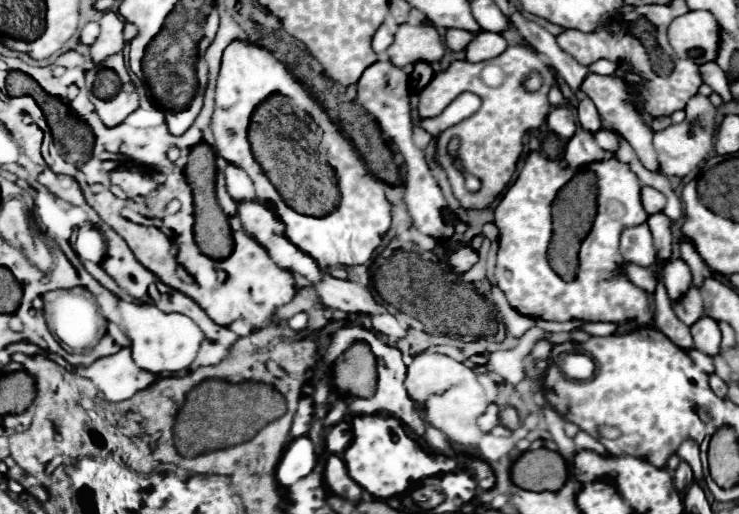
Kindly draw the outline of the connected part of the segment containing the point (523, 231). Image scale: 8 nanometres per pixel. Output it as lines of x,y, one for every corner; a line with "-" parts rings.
531,151
515,179
515,183
507,189
503,199
499,201
495,209
495,225
499,227
499,251
497,251
497,267
495,267
495,277
499,289
505,293
509,305
533,319
541,317
545,321
571,321
571,319
581,319
587,323
625,323
634,320
638,326
650,326
653,322
653,315
649,310
650,296
641,287
631,283
625,275
625,259
619,253
619,235
625,227
629,225
641,225
647,221
647,211
641,205
641,183
637,175
621,161
615,157
603,159
590,164
590,170
597,175
597,187
599,187
599,207
597,207
597,219
589,231
589,237
581,243
579,249
578,273
571,281
563,281
549,263
547,263
547,245
553,234
552,225
552,205
557,191
573,177
575,170
571,167
561,167
557,161
541,157
539,151

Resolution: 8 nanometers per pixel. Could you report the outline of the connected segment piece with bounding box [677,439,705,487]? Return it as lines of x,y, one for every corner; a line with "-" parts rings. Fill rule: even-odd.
687,439
687,441
683,441
683,443
681,443
681,447
677,449
677,455
679,455
685,463
689,463
689,465
691,465
695,481
697,481
701,487
705,487
703,471
701,471
701,459
699,459
699,445

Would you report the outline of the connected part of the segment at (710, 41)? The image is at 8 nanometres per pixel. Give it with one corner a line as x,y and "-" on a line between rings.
689,11
669,25
669,43
679,57
687,57
691,49
701,51
701,59
715,61
719,27
709,11

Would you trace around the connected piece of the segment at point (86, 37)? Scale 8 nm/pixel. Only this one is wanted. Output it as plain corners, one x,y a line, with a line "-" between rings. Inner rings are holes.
87,23
81,31
81,43
85,45
93,45
99,37
99,23

